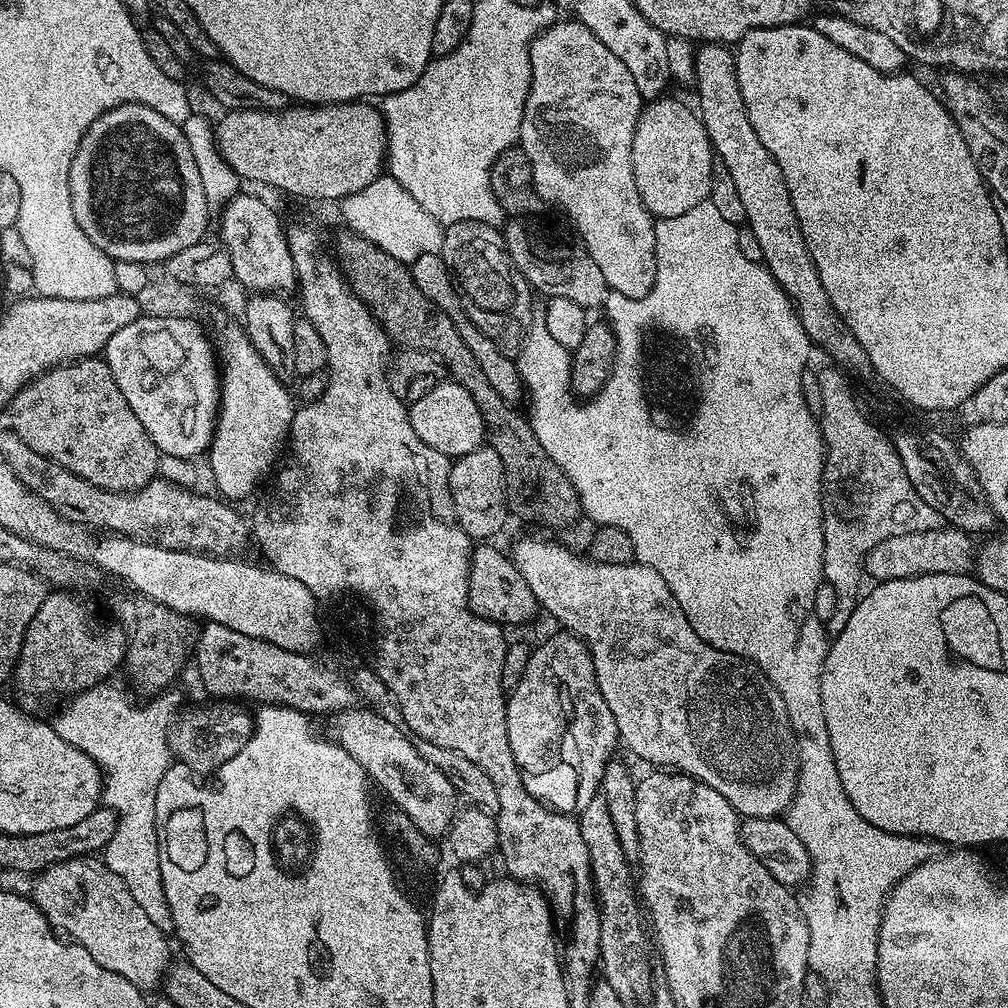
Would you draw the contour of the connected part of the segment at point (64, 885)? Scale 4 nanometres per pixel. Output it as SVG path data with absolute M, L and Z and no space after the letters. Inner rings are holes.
M79 858L48 866L35 877L30 898L48 919L49 928L80 945L106 970L126 978L135 988L159 989L170 967L169 937L134 902L126 882L100 858Z

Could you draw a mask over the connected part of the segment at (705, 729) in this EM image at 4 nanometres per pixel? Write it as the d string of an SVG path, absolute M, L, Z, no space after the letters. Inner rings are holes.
M520 540L510 549L510 555L518 574L526 578L526 586L530 586L537 605L543 611L545 608L554 619L561 620L564 623L561 625L572 635L579 636L588 647L588 653L591 654L594 662L598 690L602 690L602 698L606 698L606 706L610 706L610 714L614 714L621 745L625 744L638 759L652 764L648 766L659 766L664 770L682 772L718 790L718 794L722 794L722 798L726 798L730 806L734 806L737 816L741 818L770 818L771 816L780 818L787 813L796 793L800 757L796 751L796 735L790 726L790 718L786 714L786 702L782 702L782 694L778 694L770 678L766 678L766 674L762 674L760 667L752 661L745 660L743 656L718 650L702 638L698 638L694 626L690 626L686 614L682 614L682 606L678 606L678 598L674 598L670 586L666 586L666 581L663 580L662 574L658 574L658 570L639 562L614 564L593 560L584 554L575 556L566 545L555 544L552 540Z

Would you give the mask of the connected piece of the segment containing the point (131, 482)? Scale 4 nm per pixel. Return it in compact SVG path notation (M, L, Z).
M102 358L76 360L73 364L63 364L42 373L36 380L31 380L12 399L10 411L12 411L11 431L16 432L18 438L22 438L22 442L26 442L26 446L30 446L30 450L38 450L38 454L42 454L48 460L53 460L62 466L66 466L66 470L78 474L78 478L86 478L86 482L90 482L94 486L105 488L111 492L137 492L142 486L146 486L152 480L157 479L162 453L154 446L150 434L146 434L146 426L142 426L142 422L138 422L138 417L134 414L134 410L130 410L130 402L126 402L126 398L122 398L122 390L118 390L118 382L114 382L114 374L110 374L110 366Z

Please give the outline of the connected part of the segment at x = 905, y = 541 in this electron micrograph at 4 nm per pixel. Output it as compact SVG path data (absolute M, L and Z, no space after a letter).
M945 526L934 530L918 530L910 534L898 534L894 538L886 538L886 542L880 542L878 546L870 549L862 561L865 573L873 576L873 581L883 582L885 580L901 580L902 578L914 578L926 574L968 574L973 571L974 557L978 551L977 545L972 545L973 537L960 528Z

